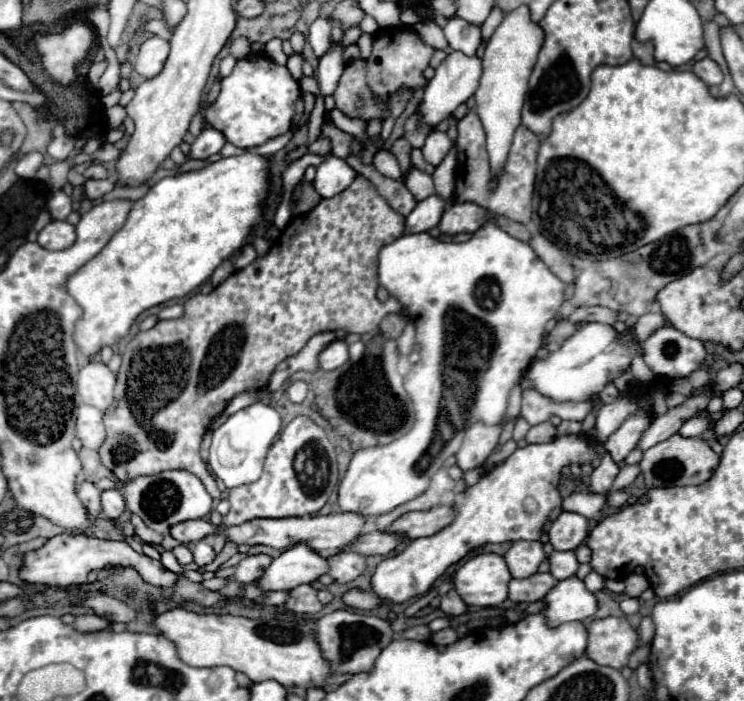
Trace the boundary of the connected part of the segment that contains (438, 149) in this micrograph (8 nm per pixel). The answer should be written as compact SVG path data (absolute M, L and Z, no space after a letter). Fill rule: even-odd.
M435 130L433 134L427 136L425 140L425 146L423 146L423 158L433 164L433 166L439 166L441 160L447 156L447 152L451 150L451 140L445 132L439 132Z

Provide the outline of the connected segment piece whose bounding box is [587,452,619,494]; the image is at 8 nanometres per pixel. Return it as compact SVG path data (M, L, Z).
M605 452L603 458L601 458L601 464L589 476L591 480L587 482L587 488L595 494L605 494L605 492L609 492L609 488L611 488L617 474L619 474L619 466L613 462L611 454Z

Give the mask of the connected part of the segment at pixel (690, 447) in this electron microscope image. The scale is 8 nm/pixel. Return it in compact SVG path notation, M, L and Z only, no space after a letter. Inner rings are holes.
M673 434L671 438L649 448L643 460L639 462L639 468L645 478L647 490L651 490L651 488L663 488L663 486L703 484L705 480L711 478L717 464L719 464L719 454L715 454L703 438L683 438L681 434Z

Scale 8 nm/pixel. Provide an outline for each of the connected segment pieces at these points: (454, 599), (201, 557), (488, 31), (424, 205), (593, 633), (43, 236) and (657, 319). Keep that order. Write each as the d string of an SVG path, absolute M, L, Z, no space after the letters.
M451 590L449 594L445 594L441 598L441 610L447 614L447 616L461 616L467 612L467 604L461 600L461 596Z
M201 540L201 542L193 544L191 552L195 556L197 566L207 566L207 564L211 564L215 560L215 550L211 548L211 544L207 540Z
M495 4L489 18L483 22L483 40L489 40L489 36L495 32L495 28L501 24L503 18L505 18L505 12Z
M435 194L417 202L413 212L405 218L405 232L417 234L417 232L427 232L427 230L435 228L445 212L445 206L447 206L447 202Z
M625 618L593 620L589 626L587 656L601 664L621 670L627 666L629 654L639 646L639 636Z
M59 220L49 222L49 224L39 232L39 238L37 238L37 242L39 242L43 248L47 248L47 250L65 250L65 248L69 248L75 240L77 240L75 226L69 224L69 222L59 222Z
M649 312L649 314L643 314L643 316L635 322L633 334L635 334L635 338L637 338L639 342L645 342L645 340L647 340L655 330L659 330L661 326L665 326L663 314L659 314L659 312Z

